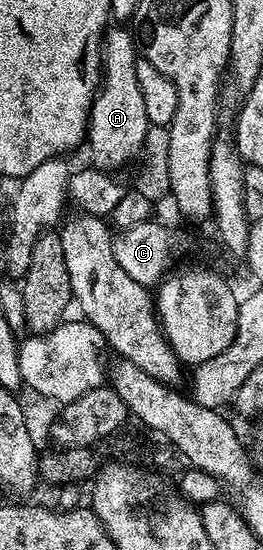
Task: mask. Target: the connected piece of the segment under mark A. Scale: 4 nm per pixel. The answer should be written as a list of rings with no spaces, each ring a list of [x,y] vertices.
[[[111,26],[103,33],[101,49],[101,83],[91,104],[91,117],[87,120],[86,147],[89,160],[102,172],[118,173],[131,159],[143,151],[149,127],[141,88],[137,86],[137,40],[127,26]]]

